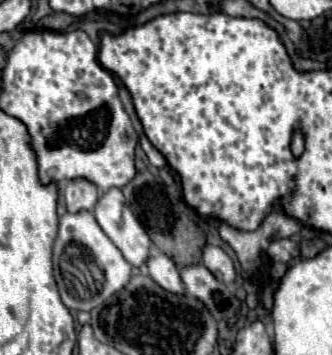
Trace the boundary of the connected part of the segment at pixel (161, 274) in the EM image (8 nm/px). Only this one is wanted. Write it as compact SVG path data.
M162 252L150 254L150 260L146 260L146 270L148 270L150 278L156 280L164 290L174 292L174 294L186 292L180 272L178 272L178 266L166 254L162 254Z

